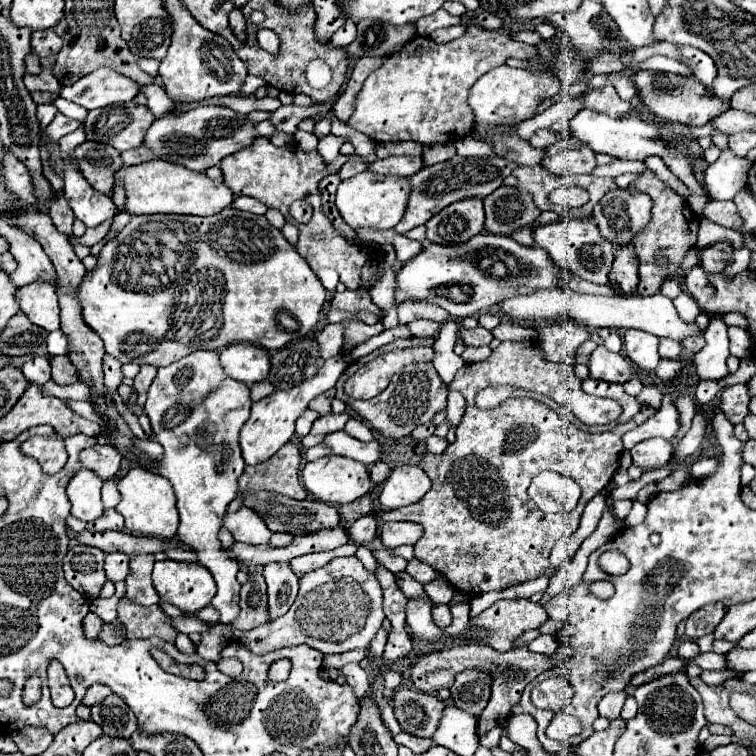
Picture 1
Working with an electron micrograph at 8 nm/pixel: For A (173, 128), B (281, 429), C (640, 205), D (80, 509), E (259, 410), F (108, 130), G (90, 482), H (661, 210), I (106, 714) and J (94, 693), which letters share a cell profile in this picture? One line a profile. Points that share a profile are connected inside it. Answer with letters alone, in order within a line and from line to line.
A
B E
C
D G
F
H
I
J

